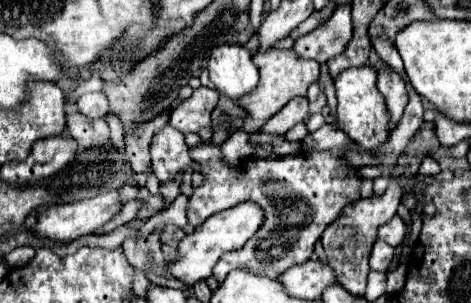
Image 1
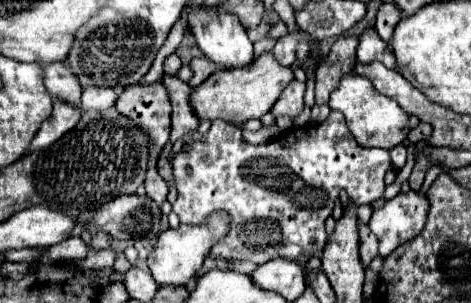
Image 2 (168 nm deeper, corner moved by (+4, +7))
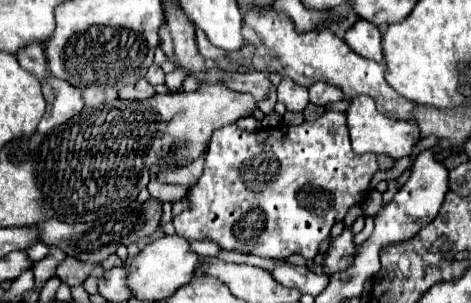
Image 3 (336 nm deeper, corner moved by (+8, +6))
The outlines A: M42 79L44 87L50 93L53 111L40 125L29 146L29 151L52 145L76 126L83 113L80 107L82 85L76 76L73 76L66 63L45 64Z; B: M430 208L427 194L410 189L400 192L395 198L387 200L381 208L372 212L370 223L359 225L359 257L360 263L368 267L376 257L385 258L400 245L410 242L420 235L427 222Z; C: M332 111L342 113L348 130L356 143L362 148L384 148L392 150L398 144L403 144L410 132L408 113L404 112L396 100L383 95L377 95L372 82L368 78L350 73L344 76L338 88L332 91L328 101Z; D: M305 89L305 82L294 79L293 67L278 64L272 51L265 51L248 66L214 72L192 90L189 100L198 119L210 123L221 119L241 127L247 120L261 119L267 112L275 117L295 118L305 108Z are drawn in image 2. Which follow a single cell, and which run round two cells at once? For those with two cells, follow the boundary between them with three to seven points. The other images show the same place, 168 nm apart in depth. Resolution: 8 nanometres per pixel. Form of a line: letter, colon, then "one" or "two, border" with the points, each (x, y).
A: two, border (51, 97), (55, 96), (65, 99), (79, 107)
B: two, border (368, 225), (370, 231), (377, 239), (377, 254), (379, 256)
C: one
D: two, border (293, 79), (283, 88), (269, 109), (270, 112)

